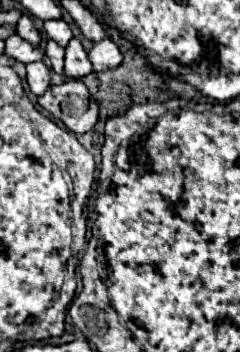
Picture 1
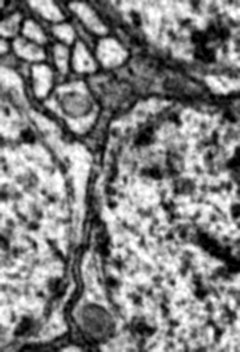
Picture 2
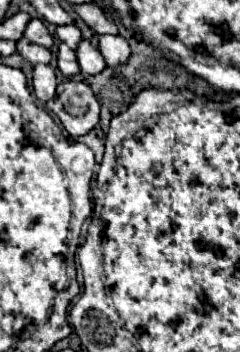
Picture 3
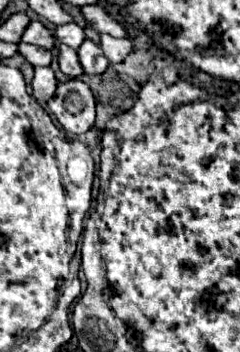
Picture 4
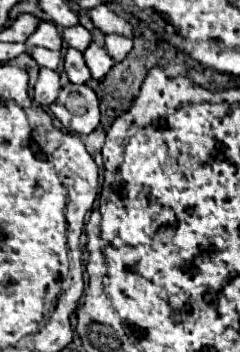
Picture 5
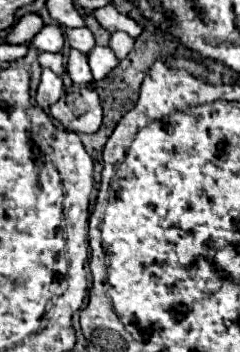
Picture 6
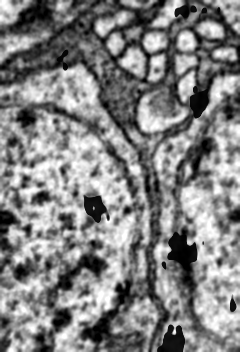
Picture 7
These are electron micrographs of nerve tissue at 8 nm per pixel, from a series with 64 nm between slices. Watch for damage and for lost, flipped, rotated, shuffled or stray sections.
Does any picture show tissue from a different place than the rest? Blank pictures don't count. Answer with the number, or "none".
none

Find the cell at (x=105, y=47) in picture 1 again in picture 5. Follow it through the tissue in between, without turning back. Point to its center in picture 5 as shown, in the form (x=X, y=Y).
(x=119, y=47)

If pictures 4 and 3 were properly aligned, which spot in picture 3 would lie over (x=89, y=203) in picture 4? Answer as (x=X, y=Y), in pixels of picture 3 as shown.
(x=90, y=202)

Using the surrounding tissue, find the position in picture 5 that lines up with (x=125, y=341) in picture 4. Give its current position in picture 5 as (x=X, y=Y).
(x=127, y=338)

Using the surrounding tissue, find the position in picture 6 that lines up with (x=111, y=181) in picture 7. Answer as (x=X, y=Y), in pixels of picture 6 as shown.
(x=128, y=181)

